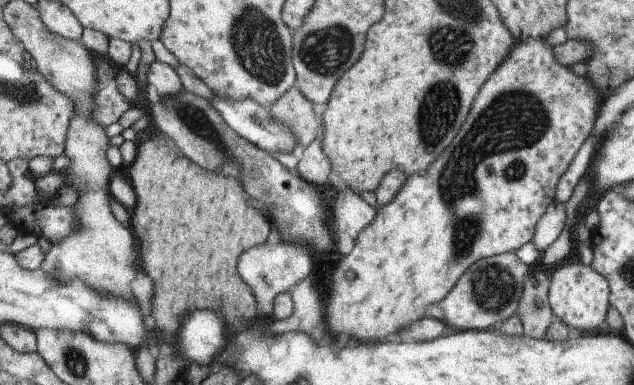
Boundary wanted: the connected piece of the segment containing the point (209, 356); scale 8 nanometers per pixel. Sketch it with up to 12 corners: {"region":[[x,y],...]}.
{"region":[[197,311],[183,323],[181,353],[211,365],[227,343],[219,313]]}

